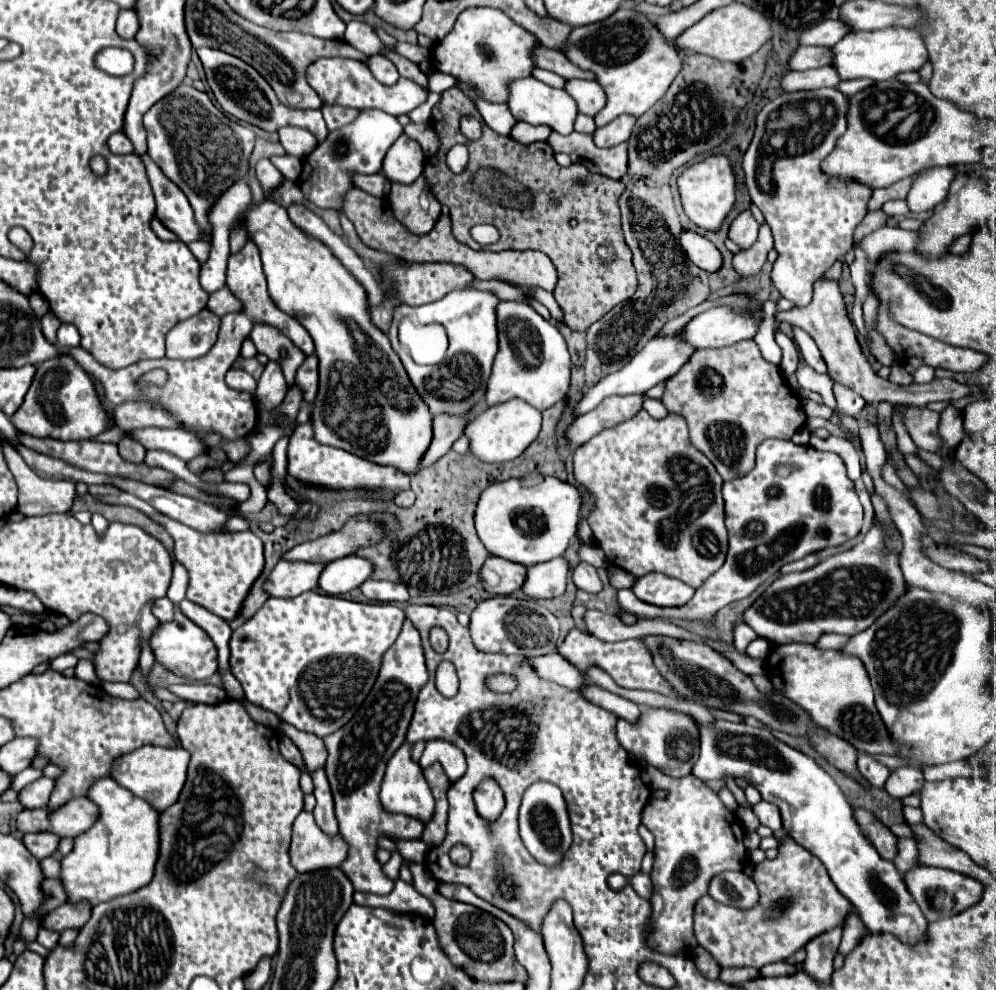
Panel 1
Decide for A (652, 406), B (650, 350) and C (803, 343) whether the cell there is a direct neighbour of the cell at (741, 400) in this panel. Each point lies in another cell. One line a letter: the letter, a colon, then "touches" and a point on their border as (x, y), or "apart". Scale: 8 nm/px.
A: touches (665, 407)
B: touches (681, 367)
C: apart

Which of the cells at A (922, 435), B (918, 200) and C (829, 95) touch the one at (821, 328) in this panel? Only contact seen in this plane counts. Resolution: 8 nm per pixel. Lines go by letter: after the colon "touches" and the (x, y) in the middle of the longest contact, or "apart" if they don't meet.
A: touches (912, 405)
B: apart
C: touches (812, 295)

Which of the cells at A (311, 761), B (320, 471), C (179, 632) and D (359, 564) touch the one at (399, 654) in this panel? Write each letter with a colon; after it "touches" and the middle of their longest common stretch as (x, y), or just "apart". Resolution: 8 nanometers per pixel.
A: touches (326, 751)
B: apart
C: apart
D: apart

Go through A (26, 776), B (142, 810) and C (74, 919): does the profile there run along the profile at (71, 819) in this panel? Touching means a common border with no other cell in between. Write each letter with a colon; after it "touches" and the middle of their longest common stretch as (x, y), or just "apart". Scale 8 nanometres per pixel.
A: apart
B: touches (97, 817)
C: apart

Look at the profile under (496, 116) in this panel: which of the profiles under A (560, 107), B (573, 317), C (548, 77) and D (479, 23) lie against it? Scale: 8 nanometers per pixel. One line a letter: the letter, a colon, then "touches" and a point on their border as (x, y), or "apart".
A: touches (511, 112)
B: touches (494, 130)
C: apart
D: touches (488, 100)

